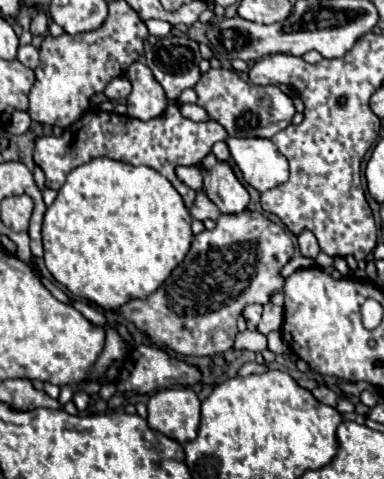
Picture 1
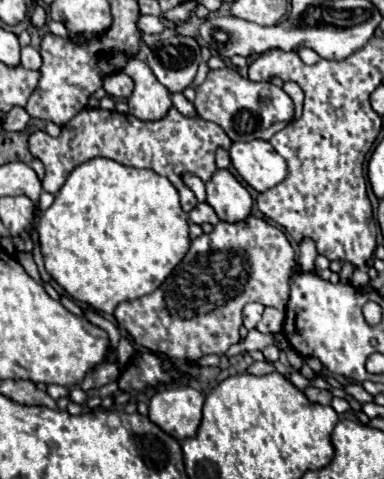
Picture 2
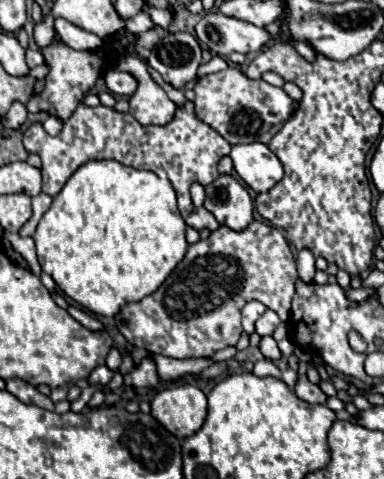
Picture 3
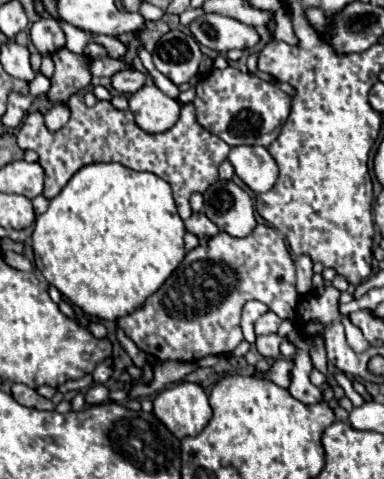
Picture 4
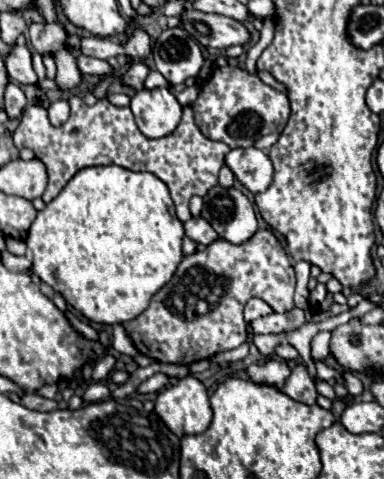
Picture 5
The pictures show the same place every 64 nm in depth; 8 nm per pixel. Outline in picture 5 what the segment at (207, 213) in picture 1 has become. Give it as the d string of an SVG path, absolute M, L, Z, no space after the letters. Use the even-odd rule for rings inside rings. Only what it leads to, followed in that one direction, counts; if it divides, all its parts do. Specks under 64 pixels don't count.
M202 216L190 218L188 222L184 222L184 230L186 230L186 236L190 236L194 242L198 242L202 246L208 246L218 238L216 230Z

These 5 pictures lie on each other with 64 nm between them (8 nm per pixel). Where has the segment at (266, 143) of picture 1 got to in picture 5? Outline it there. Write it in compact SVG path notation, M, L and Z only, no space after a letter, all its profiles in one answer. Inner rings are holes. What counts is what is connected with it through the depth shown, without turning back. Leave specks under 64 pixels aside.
M234 148L226 154L226 164L234 176L254 194L268 190L272 184L272 162L266 152L258 148Z

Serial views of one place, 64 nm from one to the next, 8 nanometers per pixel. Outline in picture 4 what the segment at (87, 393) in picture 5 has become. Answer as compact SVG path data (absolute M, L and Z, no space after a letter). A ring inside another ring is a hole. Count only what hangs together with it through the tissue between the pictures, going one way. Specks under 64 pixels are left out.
M102 384L93 385L85 394L85 400L88 405L101 404L108 401L109 391Z

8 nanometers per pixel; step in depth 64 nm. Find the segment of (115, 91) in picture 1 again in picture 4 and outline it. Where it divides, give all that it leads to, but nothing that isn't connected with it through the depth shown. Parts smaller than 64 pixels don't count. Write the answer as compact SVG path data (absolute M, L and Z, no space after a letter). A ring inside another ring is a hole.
M122 70L112 74L112 88L120 94L134 94L146 82L146 74L140 70Z

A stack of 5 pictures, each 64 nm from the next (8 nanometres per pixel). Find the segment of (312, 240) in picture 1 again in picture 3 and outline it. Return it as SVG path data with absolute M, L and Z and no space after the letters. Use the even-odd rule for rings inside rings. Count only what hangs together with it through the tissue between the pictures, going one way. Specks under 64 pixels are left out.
M304 248L304 250L298 252L296 264L298 264L298 274L300 274L300 278L302 278L304 282L310 282L310 280L314 278L316 268L314 268L314 256L312 256L312 252L308 252L308 248Z

